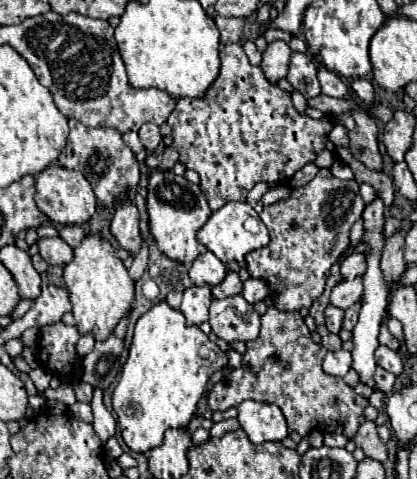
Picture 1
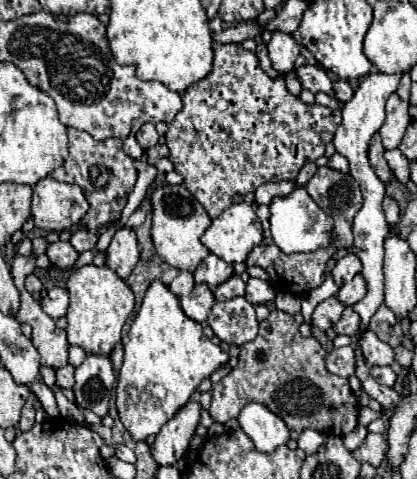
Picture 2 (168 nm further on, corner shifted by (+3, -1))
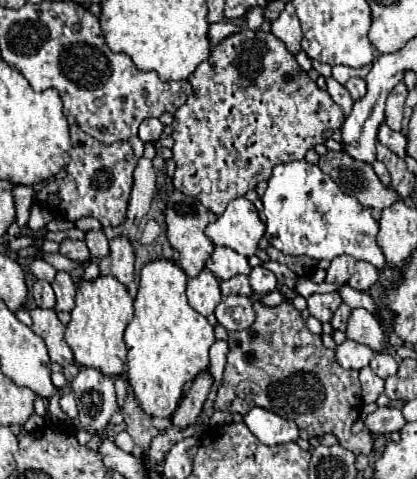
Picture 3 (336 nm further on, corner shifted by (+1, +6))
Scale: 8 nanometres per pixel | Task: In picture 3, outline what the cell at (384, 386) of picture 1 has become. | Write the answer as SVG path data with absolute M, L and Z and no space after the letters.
M376 353L374 359L370 361L370 367L382 379L386 379L390 375L396 375L396 371L398 371L398 365L396 365L396 361L390 353Z

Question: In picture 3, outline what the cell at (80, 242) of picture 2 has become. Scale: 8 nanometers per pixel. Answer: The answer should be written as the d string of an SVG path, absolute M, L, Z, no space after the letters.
M88 231L84 241L86 241L92 257L100 259L100 257L108 255L108 239L106 239L106 235L102 231Z

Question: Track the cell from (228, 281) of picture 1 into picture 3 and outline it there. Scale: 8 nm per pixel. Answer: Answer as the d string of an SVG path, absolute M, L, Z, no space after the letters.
M236 275L232 279L226 279L226 281L220 281L220 291L222 295L246 295L250 297L252 295L252 289L248 285L248 277L246 275Z

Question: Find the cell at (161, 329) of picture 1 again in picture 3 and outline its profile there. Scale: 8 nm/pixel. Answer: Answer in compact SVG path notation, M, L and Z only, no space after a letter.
M152 261L148 263L140 273L140 287L138 295L134 299L134 317L126 327L124 343L128 347L128 383L134 393L134 399L138 401L140 409L150 417L172 417L176 405L182 397L182 387L192 381L200 371L208 369L208 351L214 337L214 327L208 323L208 319L200 313L196 313L186 299L186 273L172 261Z

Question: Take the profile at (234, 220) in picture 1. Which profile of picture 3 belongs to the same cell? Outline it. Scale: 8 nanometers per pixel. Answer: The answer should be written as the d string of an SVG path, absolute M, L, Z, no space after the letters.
M236 197L226 211L206 227L206 237L220 247L228 247L244 257L252 257L266 227L258 217L258 209L246 197Z

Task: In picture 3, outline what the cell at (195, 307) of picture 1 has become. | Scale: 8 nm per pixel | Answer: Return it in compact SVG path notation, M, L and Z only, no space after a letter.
M204 269L194 279L188 279L186 295L188 295L190 307L194 311L198 311L200 315L204 315L204 317L208 317L214 311L214 307L220 303L220 299L222 299L218 279L208 269Z

